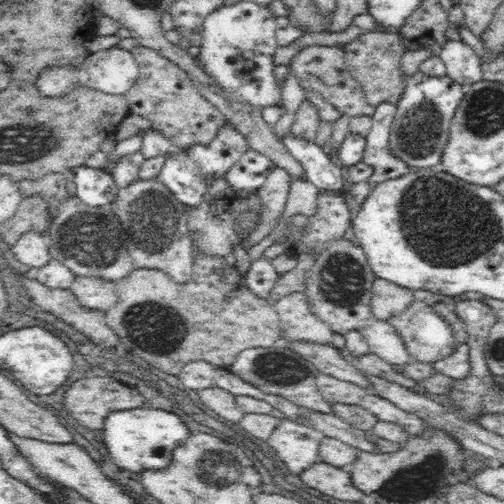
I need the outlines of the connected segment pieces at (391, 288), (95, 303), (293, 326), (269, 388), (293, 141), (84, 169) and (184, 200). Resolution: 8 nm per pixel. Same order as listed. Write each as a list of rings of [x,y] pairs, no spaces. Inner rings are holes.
[[[382,278],[374,280],[372,290],[370,308],[373,316],[378,320],[387,321],[394,314],[403,312],[414,300],[412,290],[402,288]]]
[[[76,276],[69,289],[82,306],[105,311],[116,301],[114,286],[104,277]]]
[[[305,291],[290,293],[273,302],[280,315],[281,334],[285,340],[330,345],[334,332],[310,308]]]
[[[281,343],[271,347],[242,350],[236,356],[234,364],[228,366],[228,370],[258,389],[271,395],[284,397],[306,410],[333,414],[332,404],[324,400],[316,385],[316,376],[319,371],[314,364]]]
[[[290,132],[280,140],[283,146],[300,162],[304,168],[305,176],[315,184],[319,190],[328,190],[342,193],[347,182],[342,177],[341,167],[331,162],[328,152],[307,140],[295,138]]]
[[[85,165],[66,170],[64,176],[76,184],[76,196],[90,207],[109,206],[120,189],[109,173]]]
[[[226,121],[224,126],[218,130],[218,134],[206,146],[202,144],[193,144],[187,149],[181,149],[177,153],[171,153],[167,156],[168,160],[164,162],[162,171],[157,179],[162,181],[168,188],[170,194],[185,207],[198,206],[206,192],[208,184],[213,179],[224,177],[227,171],[240,161],[242,154],[248,152],[251,146],[248,141],[230,122]]]

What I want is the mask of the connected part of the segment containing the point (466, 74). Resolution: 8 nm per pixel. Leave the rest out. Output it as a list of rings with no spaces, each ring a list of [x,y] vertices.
[[[446,40],[438,56],[445,62],[447,75],[457,84],[472,85],[484,80],[480,58],[464,41]]]

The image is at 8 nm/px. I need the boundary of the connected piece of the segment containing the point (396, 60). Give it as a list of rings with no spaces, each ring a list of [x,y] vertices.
[[[365,31],[353,41],[342,46],[345,68],[348,74],[366,89],[367,102],[378,107],[382,102],[398,104],[405,88],[406,76],[400,70],[400,59],[405,53],[398,33]]]

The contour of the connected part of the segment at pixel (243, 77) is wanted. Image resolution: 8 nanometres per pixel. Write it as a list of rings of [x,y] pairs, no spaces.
[[[250,1],[225,4],[204,19],[199,42],[200,54],[197,56],[201,68],[222,91],[230,93],[242,105],[260,108],[282,105],[283,86],[279,84],[276,75],[271,74],[275,70],[274,52],[277,47],[277,28],[274,20],[276,17],[265,6]]]

